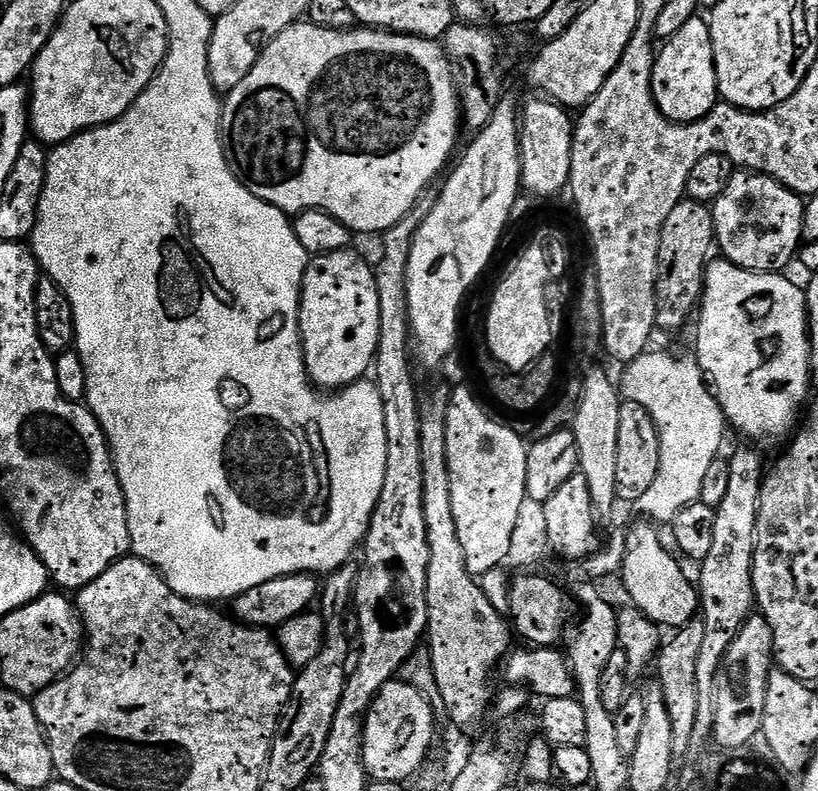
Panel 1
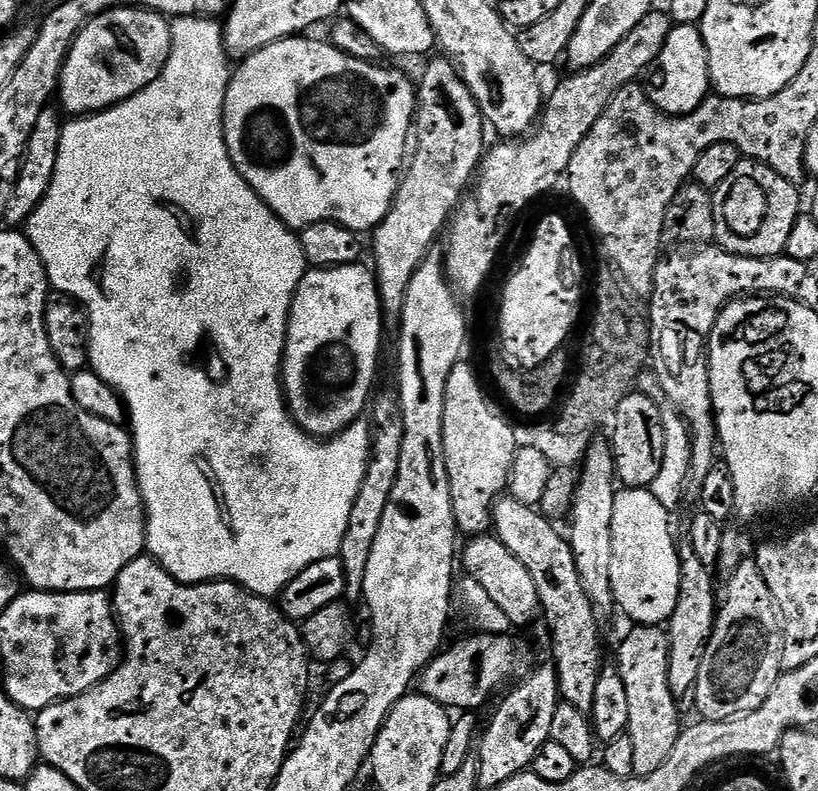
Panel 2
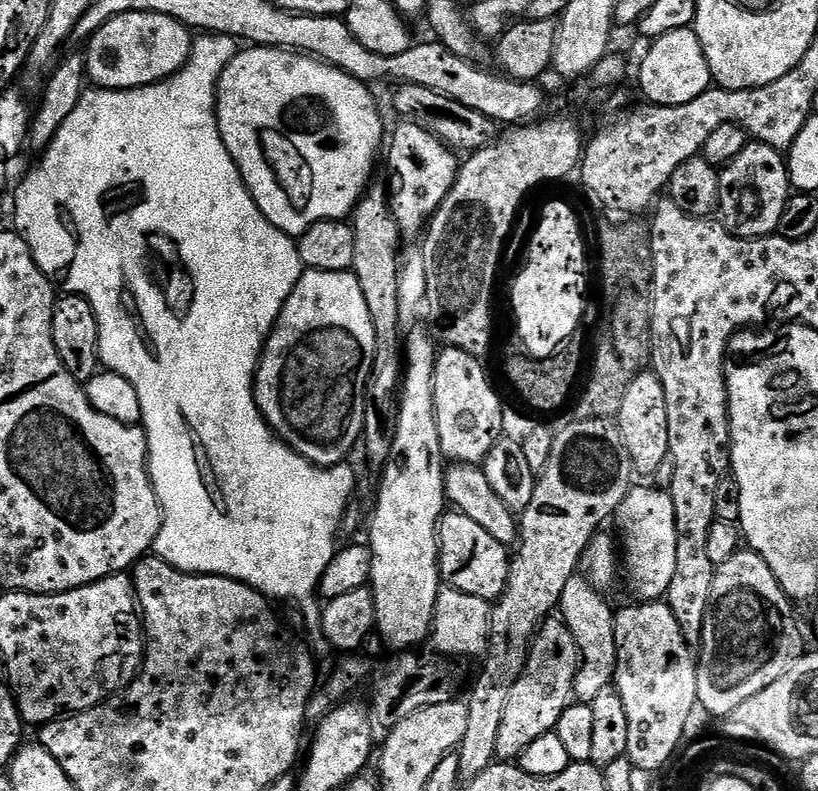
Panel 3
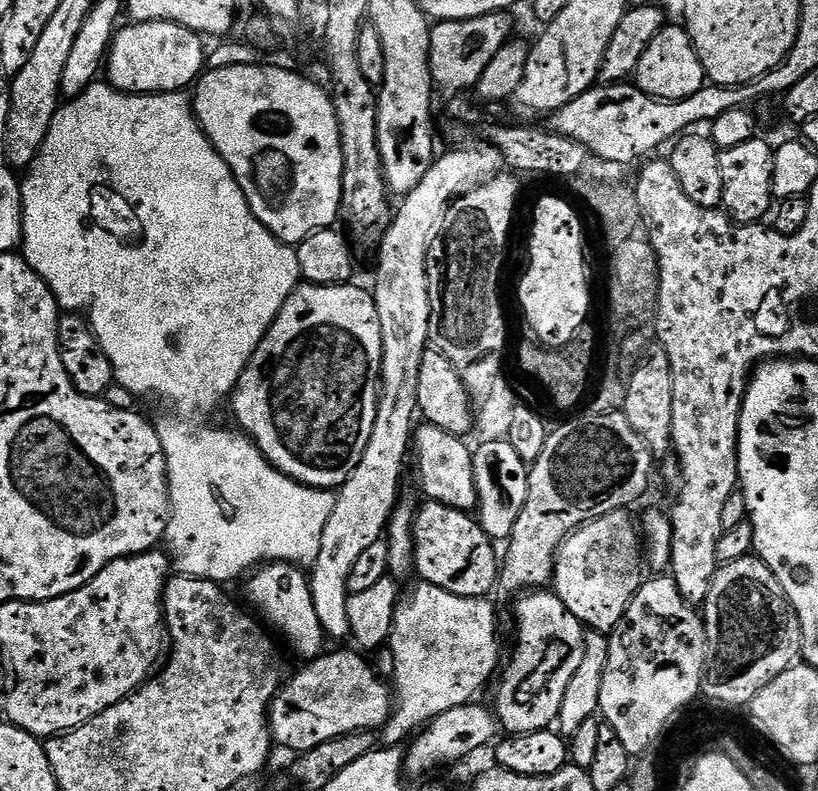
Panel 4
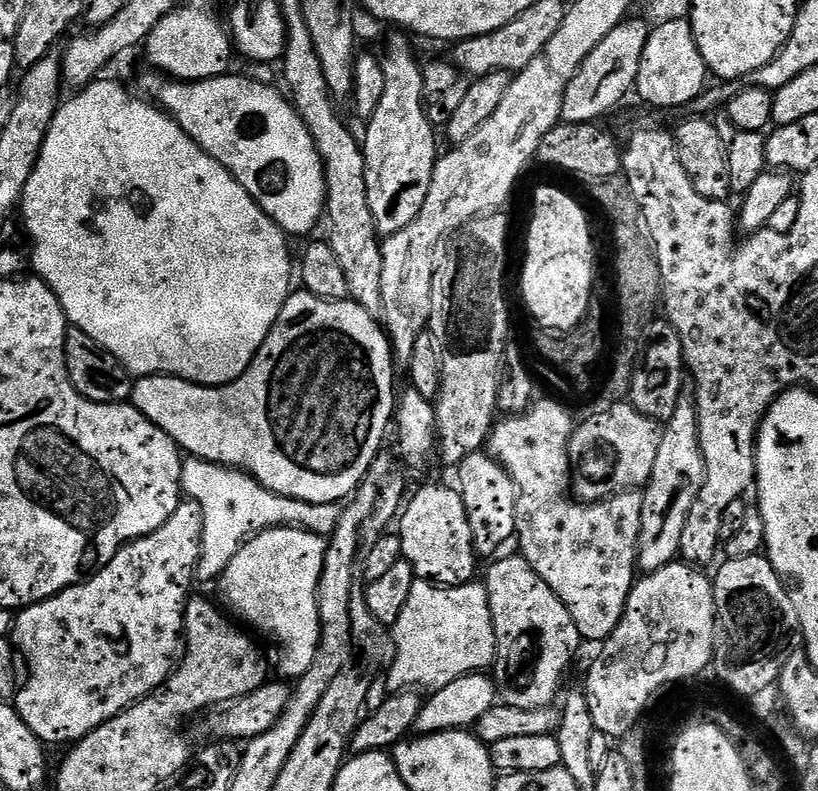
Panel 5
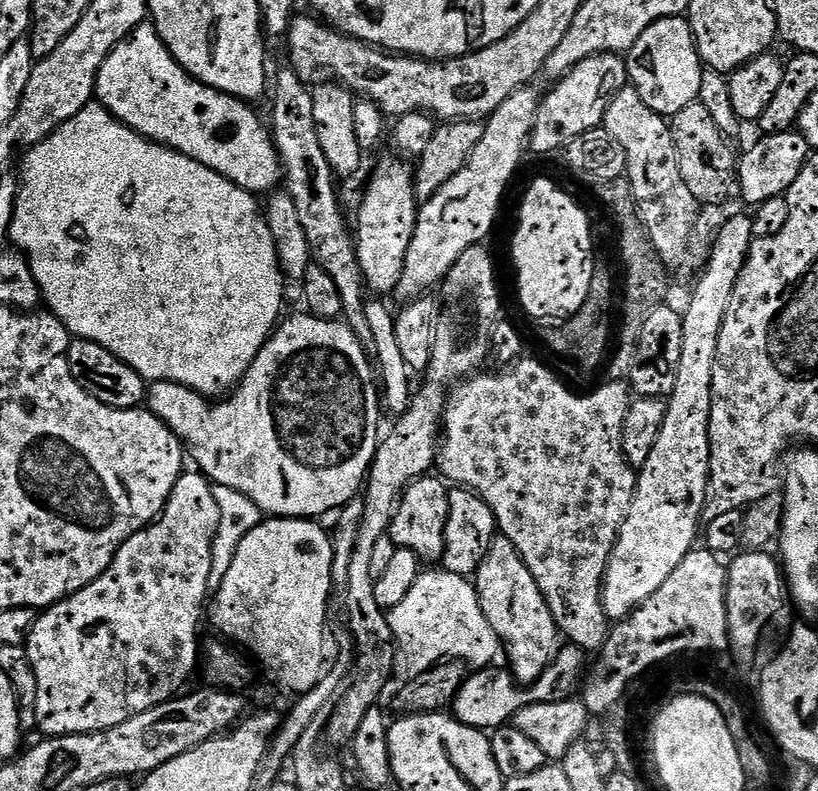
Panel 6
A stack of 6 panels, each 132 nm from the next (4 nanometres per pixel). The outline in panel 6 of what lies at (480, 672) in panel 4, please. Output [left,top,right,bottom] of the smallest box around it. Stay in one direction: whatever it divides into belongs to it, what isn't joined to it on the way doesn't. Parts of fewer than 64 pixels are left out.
[388,568,502,674]

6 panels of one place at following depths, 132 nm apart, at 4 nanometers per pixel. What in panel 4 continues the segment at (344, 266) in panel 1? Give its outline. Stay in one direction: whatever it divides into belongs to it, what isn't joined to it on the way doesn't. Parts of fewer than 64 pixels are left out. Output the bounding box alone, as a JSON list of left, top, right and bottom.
[230,283,382,490]

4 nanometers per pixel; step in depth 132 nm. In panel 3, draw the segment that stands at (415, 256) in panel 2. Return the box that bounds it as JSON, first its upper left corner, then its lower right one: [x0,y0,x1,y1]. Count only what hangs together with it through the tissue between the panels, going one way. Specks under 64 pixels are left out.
[386,122,461,237]

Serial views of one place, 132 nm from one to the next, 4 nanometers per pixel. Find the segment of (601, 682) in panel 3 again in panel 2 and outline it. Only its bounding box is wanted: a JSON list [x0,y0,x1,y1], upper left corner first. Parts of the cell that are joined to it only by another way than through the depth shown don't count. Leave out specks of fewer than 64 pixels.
[566,443,618,610]

